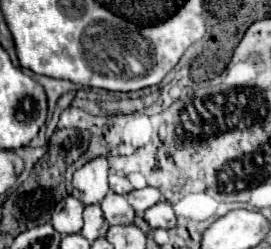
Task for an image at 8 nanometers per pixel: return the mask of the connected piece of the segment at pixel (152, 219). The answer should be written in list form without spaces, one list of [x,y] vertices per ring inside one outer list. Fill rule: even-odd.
[[[168,201],[156,203],[152,209],[144,211],[142,217],[152,229],[172,229],[176,225],[176,215]]]

